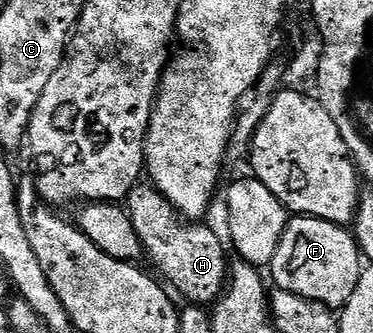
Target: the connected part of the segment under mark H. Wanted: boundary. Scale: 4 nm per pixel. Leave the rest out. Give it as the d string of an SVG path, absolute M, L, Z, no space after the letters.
M141 182L128 191L126 211L130 222L134 222L134 230L138 230L147 259L152 259L160 267L159 275L193 305L215 305L230 279L229 249L226 244L224 249L219 234L207 228L204 222L185 220L176 207L148 182Z

